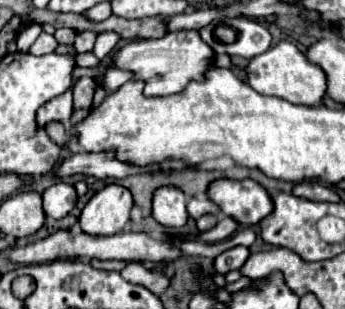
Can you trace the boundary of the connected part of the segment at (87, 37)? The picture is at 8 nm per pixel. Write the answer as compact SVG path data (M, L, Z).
M80 32L80 34L76 34L76 40L74 40L76 52L90 52L94 48L94 40L96 40L94 32Z

